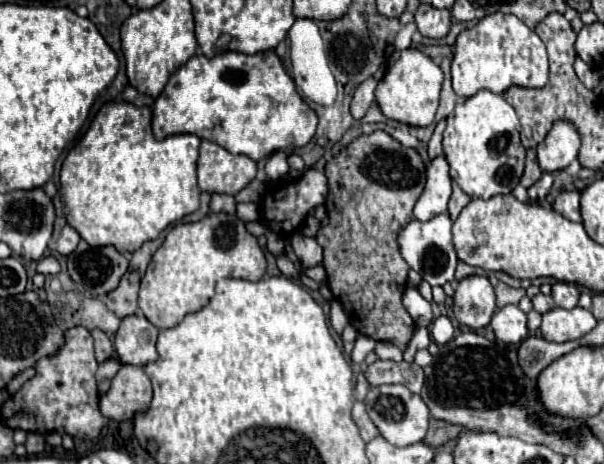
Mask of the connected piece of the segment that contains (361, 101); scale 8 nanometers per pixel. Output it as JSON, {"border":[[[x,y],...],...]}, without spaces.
{"border":[[[368,78],[364,80],[356,92],[354,92],[354,98],[350,102],[350,114],[360,120],[364,114],[366,114],[366,108],[370,108],[372,100],[374,100],[374,90],[376,90],[376,78]]]}

